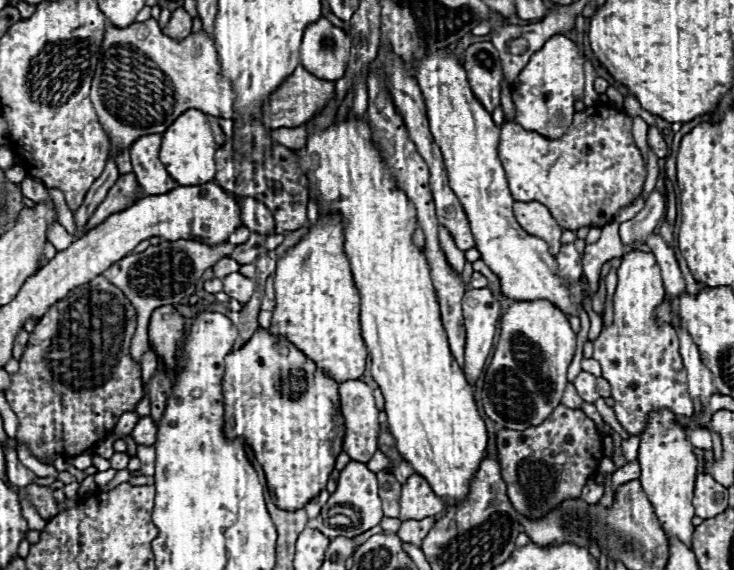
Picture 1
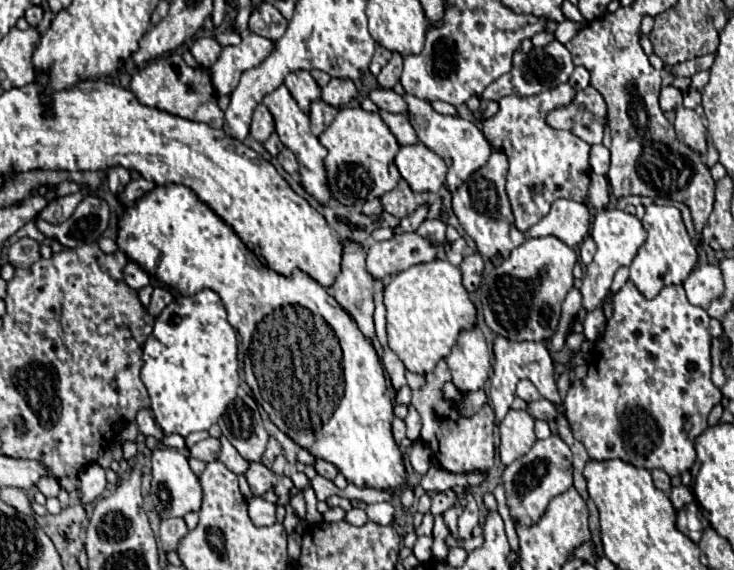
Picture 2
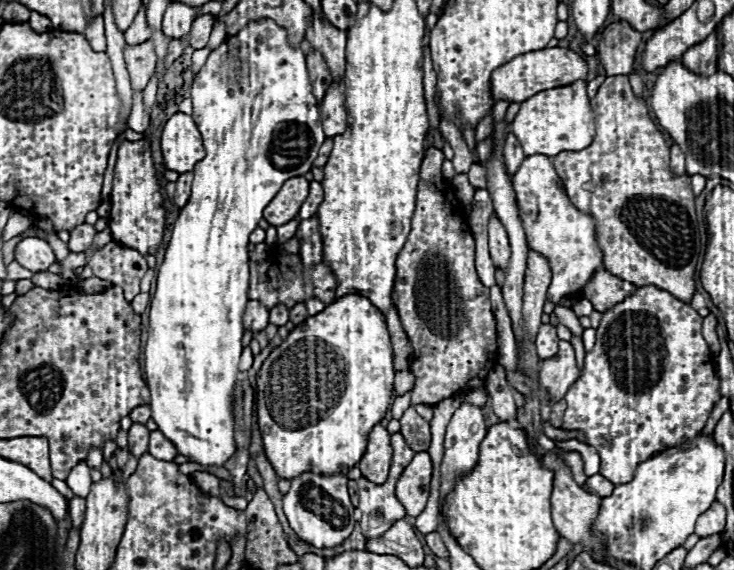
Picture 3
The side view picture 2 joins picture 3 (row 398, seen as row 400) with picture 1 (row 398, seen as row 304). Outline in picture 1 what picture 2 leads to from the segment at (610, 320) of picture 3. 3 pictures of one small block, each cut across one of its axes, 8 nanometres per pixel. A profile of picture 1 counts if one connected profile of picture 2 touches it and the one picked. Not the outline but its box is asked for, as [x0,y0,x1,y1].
[592,252,694,434]

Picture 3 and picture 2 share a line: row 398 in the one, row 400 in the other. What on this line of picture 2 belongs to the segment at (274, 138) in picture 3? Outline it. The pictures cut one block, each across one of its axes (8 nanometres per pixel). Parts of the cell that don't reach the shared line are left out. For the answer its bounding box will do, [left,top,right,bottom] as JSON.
[142,290,240,436]

